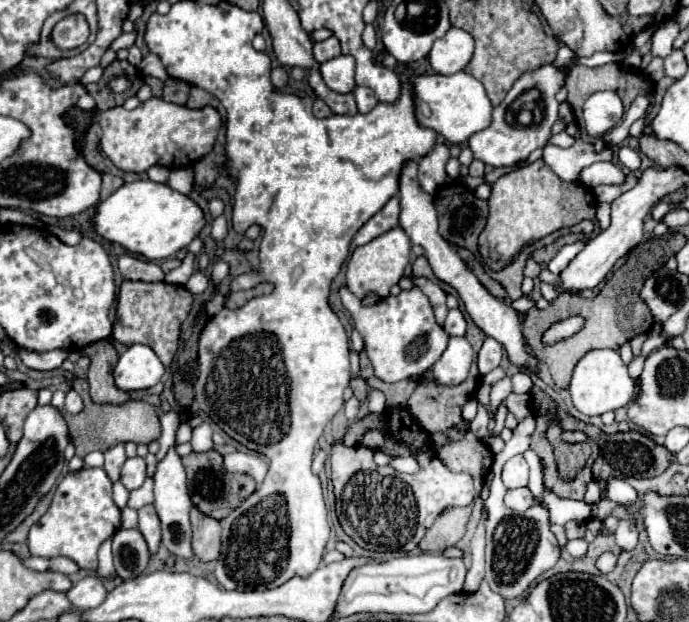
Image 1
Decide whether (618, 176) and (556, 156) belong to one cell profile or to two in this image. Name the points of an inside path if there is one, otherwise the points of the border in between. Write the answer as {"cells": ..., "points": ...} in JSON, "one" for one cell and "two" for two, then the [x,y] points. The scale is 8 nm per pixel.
{"cells":"two","points":[[581,182],[582,171],[590,167],[590,165],[593,165],[597,162],[612,162]]}

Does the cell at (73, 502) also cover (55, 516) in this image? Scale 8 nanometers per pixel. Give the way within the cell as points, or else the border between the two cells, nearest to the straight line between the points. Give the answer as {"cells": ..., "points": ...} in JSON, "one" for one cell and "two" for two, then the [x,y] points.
{"cells":"one","points":[[66,511]]}

